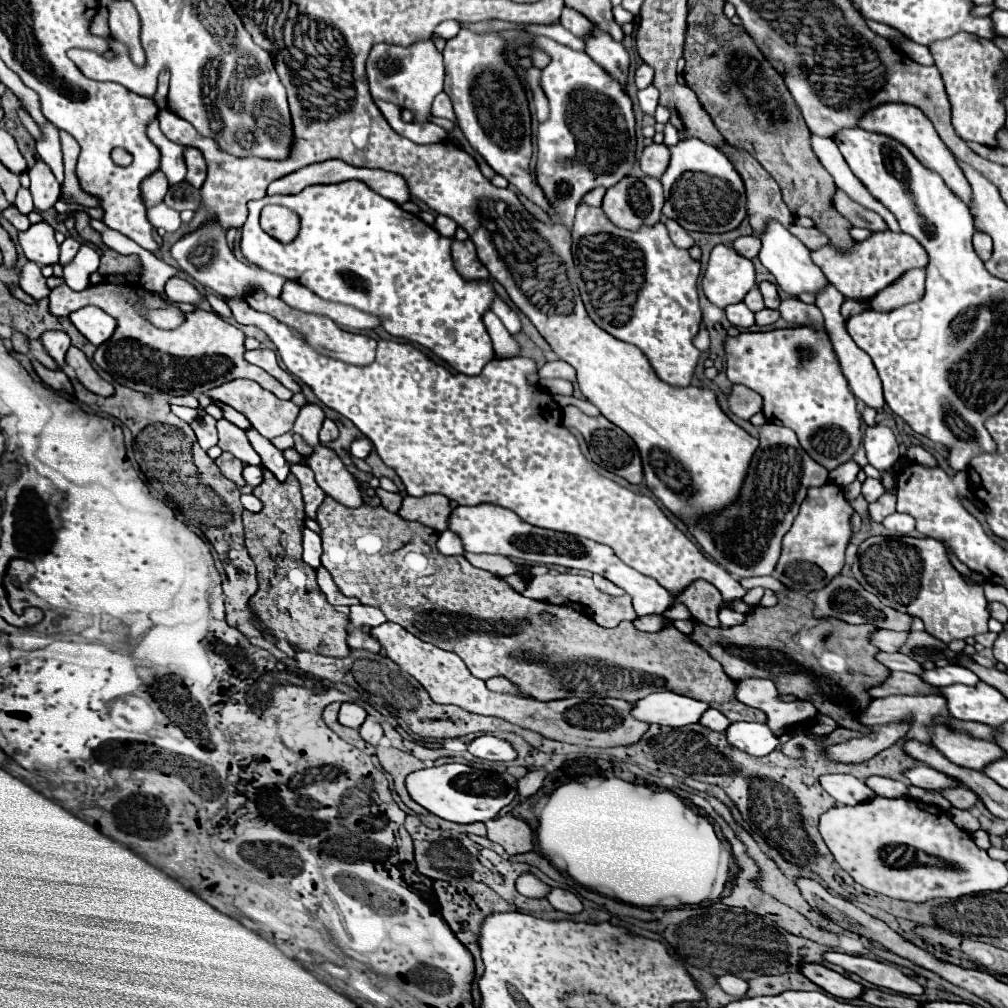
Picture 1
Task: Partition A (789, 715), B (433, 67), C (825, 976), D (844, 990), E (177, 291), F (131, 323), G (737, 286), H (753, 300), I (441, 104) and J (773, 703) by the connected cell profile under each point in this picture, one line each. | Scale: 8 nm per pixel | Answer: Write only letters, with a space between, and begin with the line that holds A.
A J
B
C D
E
F
G
H
I

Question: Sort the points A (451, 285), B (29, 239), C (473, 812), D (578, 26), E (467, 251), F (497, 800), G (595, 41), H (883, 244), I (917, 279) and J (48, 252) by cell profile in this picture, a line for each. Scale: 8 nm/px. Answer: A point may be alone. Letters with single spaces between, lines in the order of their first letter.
A
B J
C F
D
E
G
H
I

